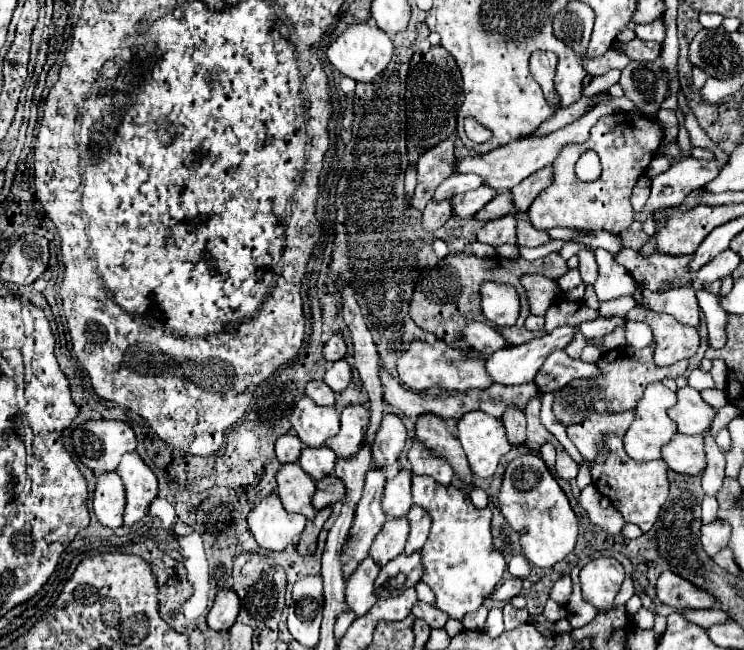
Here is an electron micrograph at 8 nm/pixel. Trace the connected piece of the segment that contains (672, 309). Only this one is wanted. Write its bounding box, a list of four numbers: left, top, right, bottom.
[635,283,699,327]

